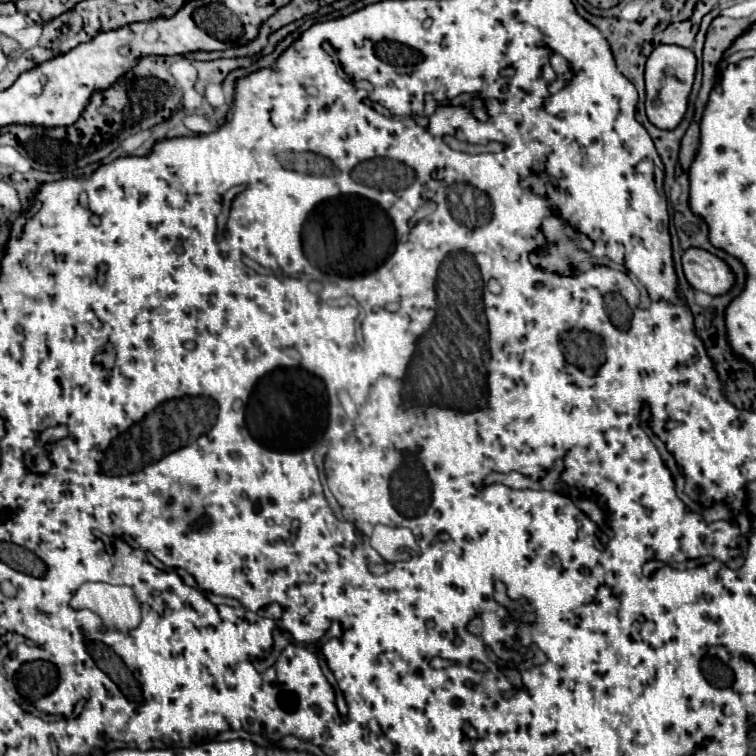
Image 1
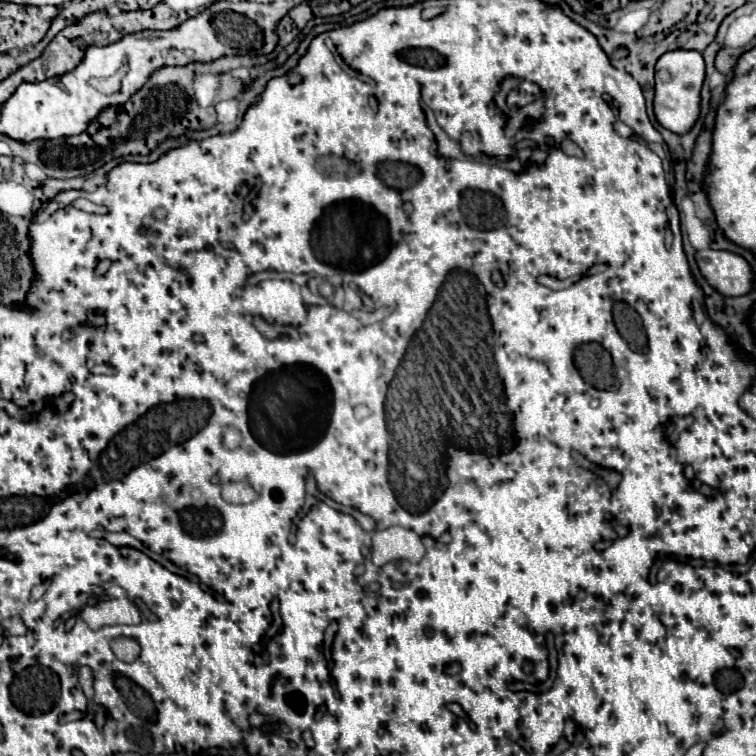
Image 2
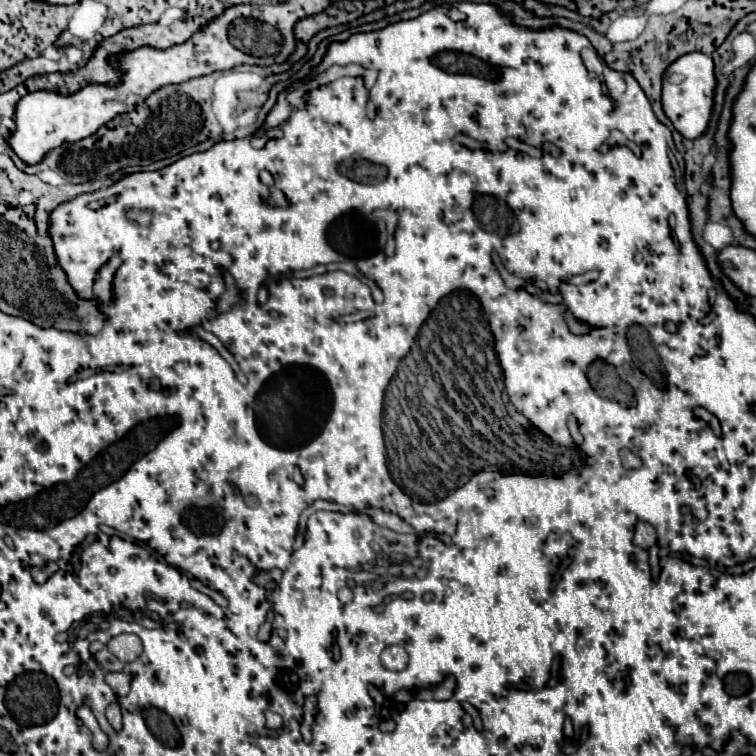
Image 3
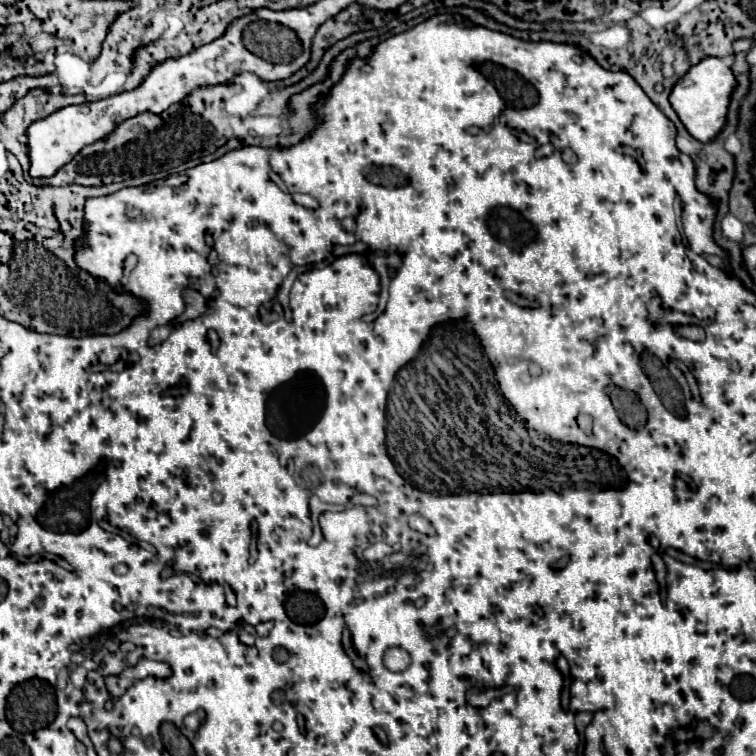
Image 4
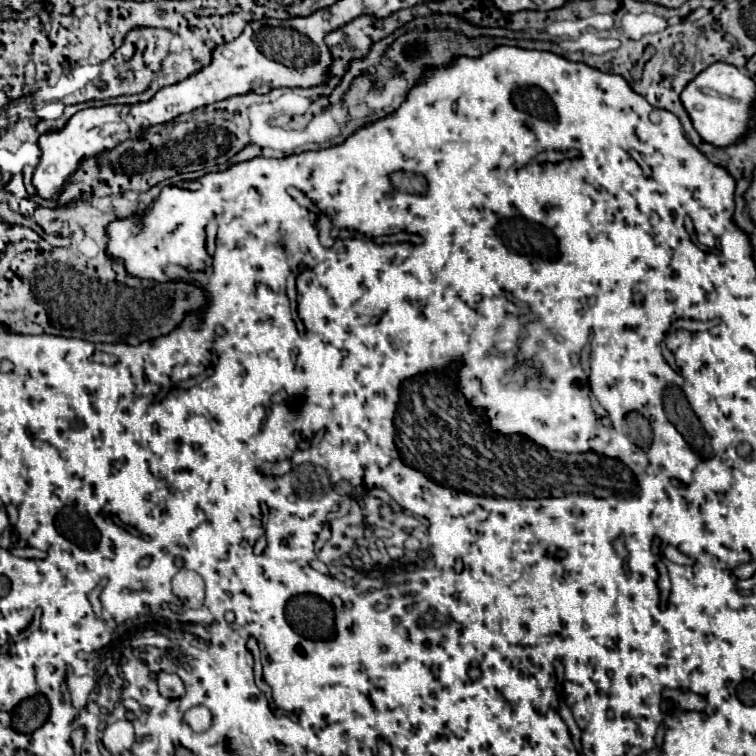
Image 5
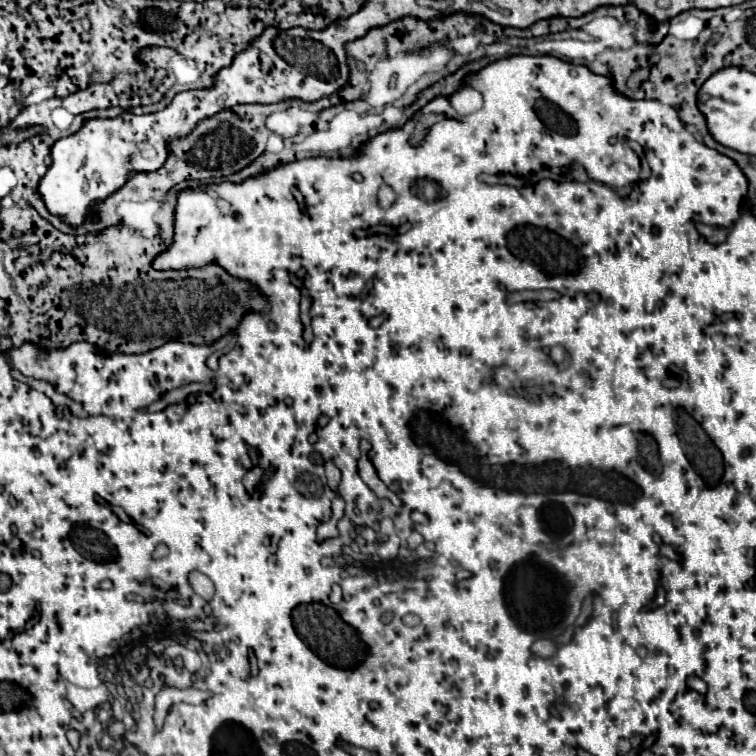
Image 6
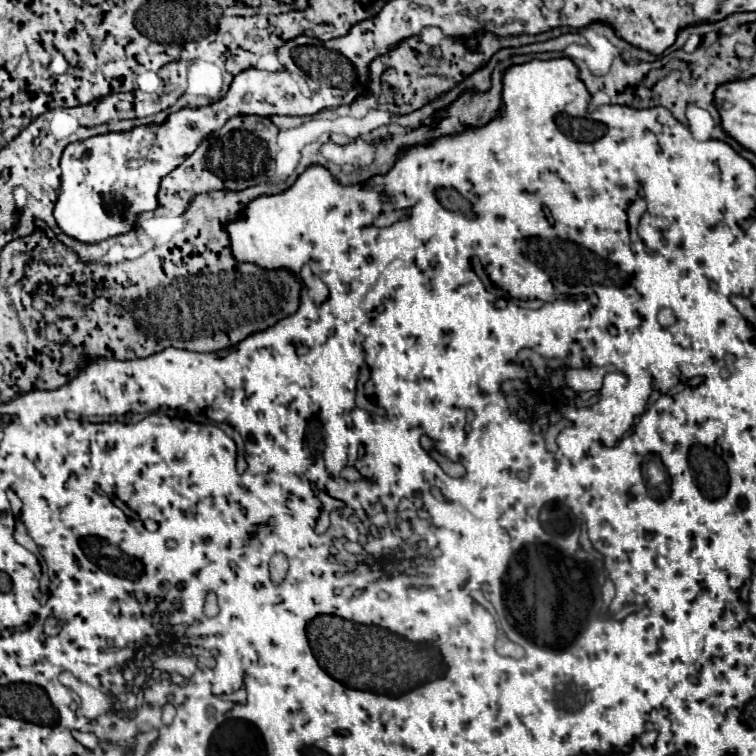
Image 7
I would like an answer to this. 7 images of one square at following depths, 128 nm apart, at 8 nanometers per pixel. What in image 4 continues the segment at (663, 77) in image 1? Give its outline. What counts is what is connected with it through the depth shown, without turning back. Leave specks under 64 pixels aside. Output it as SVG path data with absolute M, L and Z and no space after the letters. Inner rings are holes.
M704 58L700 64L692 66L688 74L674 86L670 94L670 104L678 112L680 120L688 128L688 132L700 142L712 142L722 128L726 126L726 114L730 106L732 92L736 88L736 76L732 74L730 62L722 58Z

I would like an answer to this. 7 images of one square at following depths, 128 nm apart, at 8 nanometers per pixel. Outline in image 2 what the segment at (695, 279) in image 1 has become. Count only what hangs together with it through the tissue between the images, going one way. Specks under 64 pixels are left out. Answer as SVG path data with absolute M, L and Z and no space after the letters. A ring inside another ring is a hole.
M700 250L696 262L706 280L724 296L744 296L752 290L754 272L750 264L726 250Z

